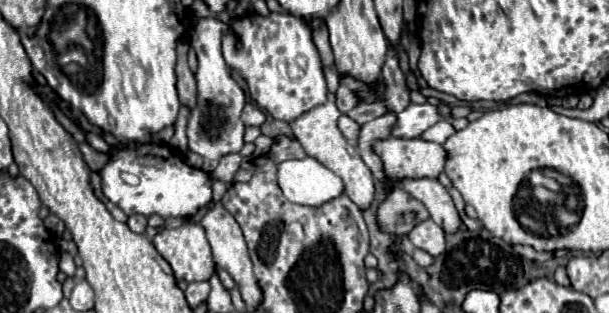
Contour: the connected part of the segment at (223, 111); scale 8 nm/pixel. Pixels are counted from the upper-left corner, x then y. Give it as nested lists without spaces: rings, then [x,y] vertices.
[[[207,16],[207,18],[199,18],[189,34],[189,42],[197,52],[199,68],[195,72],[197,104],[191,110],[187,122],[187,140],[189,140],[189,150],[207,160],[219,160],[227,154],[239,152],[243,148],[243,134],[245,134],[245,124],[241,122],[245,94],[231,78],[231,72],[221,54],[221,36],[225,30],[229,30],[225,22]]]

